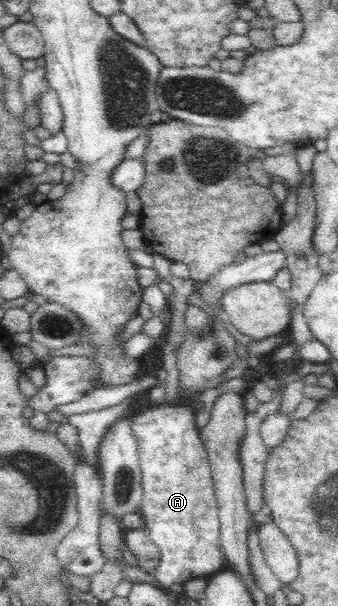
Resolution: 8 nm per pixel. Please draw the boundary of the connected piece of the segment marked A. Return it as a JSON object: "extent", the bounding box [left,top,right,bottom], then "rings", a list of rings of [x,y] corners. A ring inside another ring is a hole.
{"extent":[131,405,226,588],"rings":[[[145,405],[131,415],[131,432],[134,433],[138,460],[143,481],[139,514],[148,536],[159,548],[161,561],[155,569],[157,581],[170,588],[174,584],[185,585],[194,578],[209,577],[225,567],[226,561],[220,546],[220,521],[213,478],[211,477],[207,451],[195,425],[195,409],[189,406]]]}

